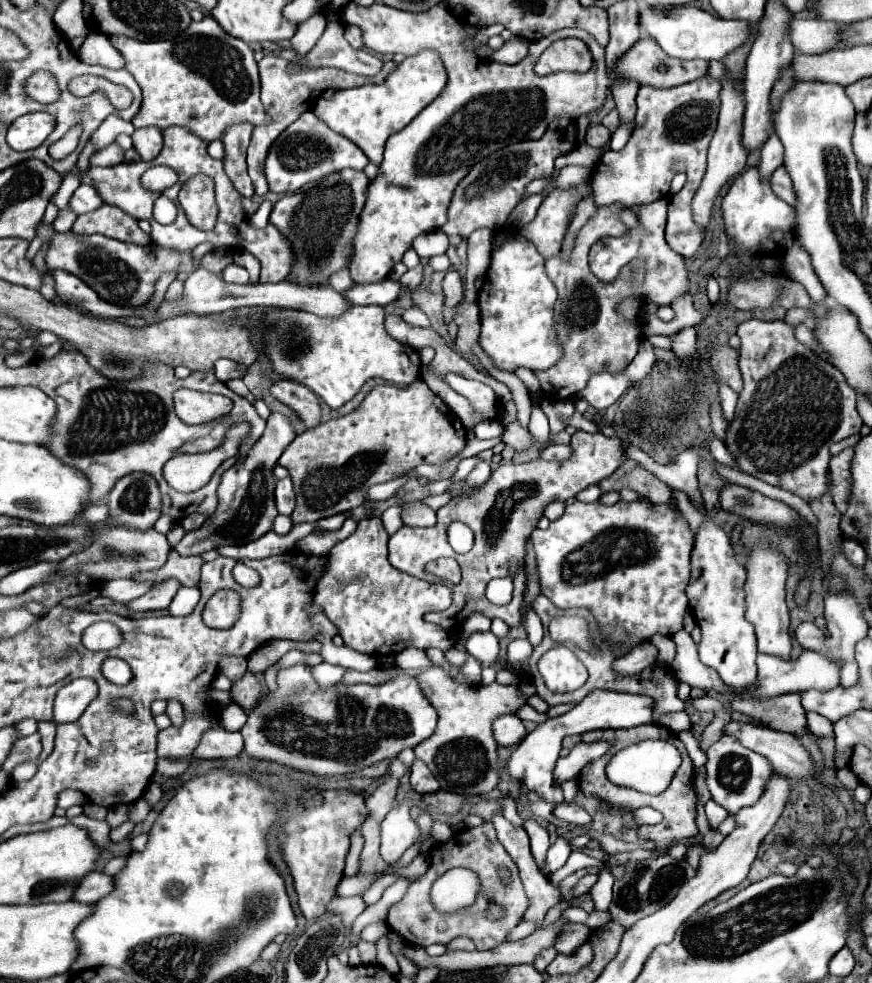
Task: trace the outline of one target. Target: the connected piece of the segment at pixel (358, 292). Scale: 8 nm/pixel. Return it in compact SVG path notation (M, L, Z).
M385 278L377 284L355 284L347 292L343 292L343 296L351 304L363 304L363 306L379 304L379 306L385 306L385 304L389 304L397 298L399 290L401 290L401 284L397 280Z

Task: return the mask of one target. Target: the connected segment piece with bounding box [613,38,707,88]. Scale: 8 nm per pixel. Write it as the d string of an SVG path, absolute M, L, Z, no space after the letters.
M641 38L637 42L637 46L633 46L633 50L629 50L613 68L613 74L617 78L637 80L639 84L649 84L649 86L655 86L655 88L673 88L673 86L679 86L683 82L697 80L697 78L705 76L705 72L707 72L707 62L705 60L681 60L681 58L667 56L657 46L657 42L653 42L651 38Z

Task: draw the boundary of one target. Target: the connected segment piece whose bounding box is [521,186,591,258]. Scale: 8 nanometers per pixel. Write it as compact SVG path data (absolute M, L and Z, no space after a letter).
M583 186L575 192L563 192L553 190L543 204L537 210L537 216L533 222L521 228L521 236L525 236L529 242L537 246L541 256L551 258L553 254L559 254L563 234L567 230L567 222L571 214L575 214L575 208L581 198L589 194L589 186Z

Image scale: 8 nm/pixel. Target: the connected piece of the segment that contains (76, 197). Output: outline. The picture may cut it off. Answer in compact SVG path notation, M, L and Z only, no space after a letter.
M81 184L75 194L71 196L71 208L77 212L78 215L85 214L85 212L91 212L95 208L99 208L103 202L99 198L97 192L93 192L93 186L87 186L87 184Z

